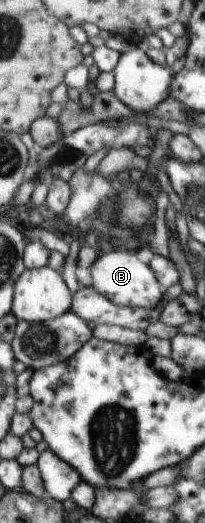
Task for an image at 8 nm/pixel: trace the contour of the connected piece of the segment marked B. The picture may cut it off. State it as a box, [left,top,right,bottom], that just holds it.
[90,248,163,308]

